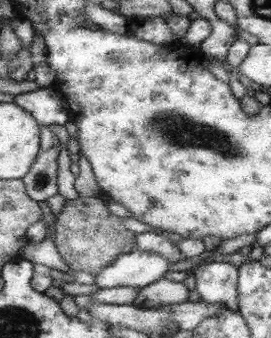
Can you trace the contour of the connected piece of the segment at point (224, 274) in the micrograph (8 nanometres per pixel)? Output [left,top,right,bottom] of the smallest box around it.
[189,262,238,311]

